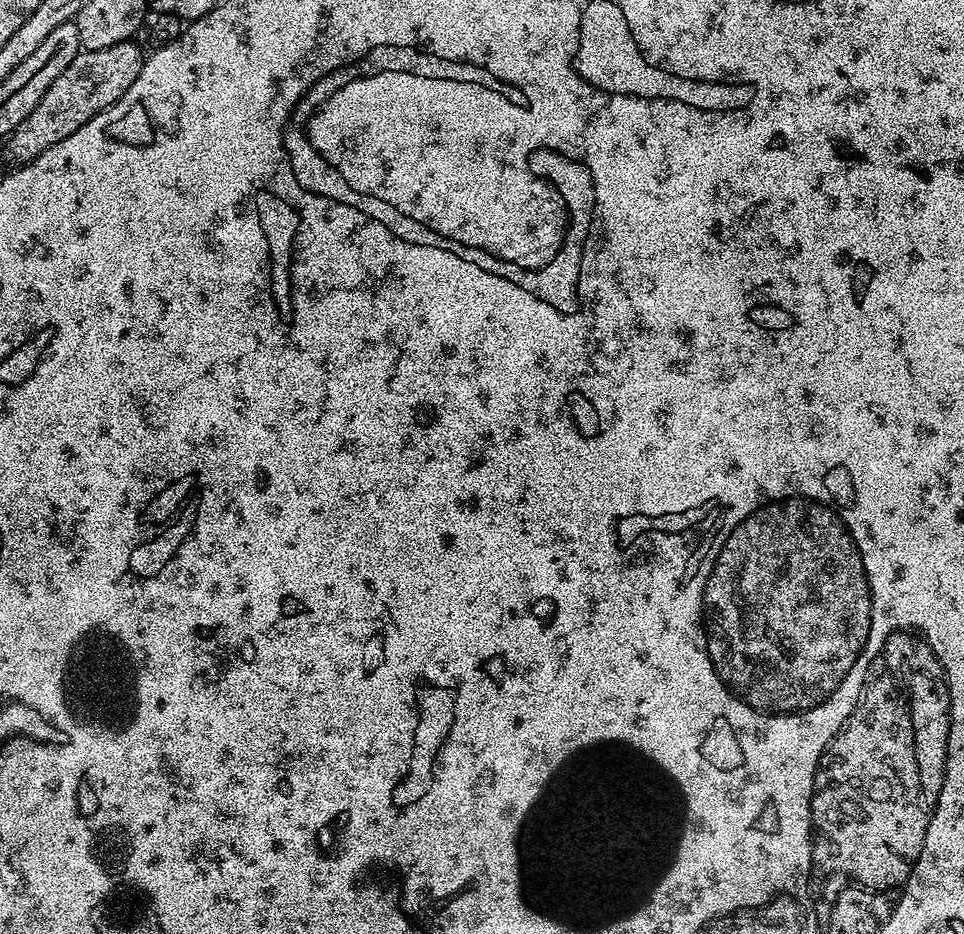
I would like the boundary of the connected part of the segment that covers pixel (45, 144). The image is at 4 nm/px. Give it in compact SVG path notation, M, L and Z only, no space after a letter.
M132 40L106 46L106 50L81 50L74 62L70 62L70 66L66 66L66 70L54 78L50 90L42 94L42 102L30 110L22 126L18 126L18 130L11 132L3 141L2 148L13 160L11 163L16 166L29 164L38 158L38 154L50 150L50 146L62 142L62 138L70 138L74 130L86 126L90 118L102 114L102 110L118 102L118 98L122 98L122 94L134 86L134 78L138 78L145 59L146 52Z

